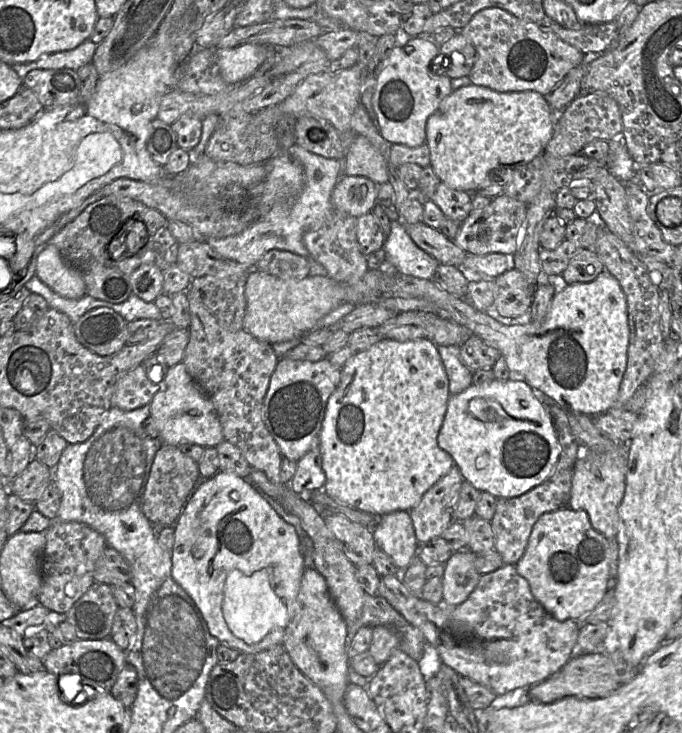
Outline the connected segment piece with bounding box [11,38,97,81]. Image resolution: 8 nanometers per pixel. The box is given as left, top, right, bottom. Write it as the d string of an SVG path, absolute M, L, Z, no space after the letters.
M89 38L72 50L45 54L33 62L14 64L11 67L22 81L30 71L35 69L69 68L76 71L92 62L96 47L97 45Z

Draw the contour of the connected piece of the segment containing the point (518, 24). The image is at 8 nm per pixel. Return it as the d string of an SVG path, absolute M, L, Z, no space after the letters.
M491 7L477 12L461 30L475 47L477 59L468 75L472 84L488 87L497 92L535 91L549 95L568 72L583 63L584 54L576 47L564 42L553 32L542 30L534 22L522 20L506 10Z

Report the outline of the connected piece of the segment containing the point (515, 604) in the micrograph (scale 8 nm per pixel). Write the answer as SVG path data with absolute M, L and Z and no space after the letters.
M504 564L497 570L494 570L487 574L481 574L477 586L468 596L468 598L463 603L454 608L448 608L444 605L444 603L433 604L421 597L415 596L405 586L399 573L395 575L380 577L378 596L386 599L387 602L405 618L406 621L408 621L412 626L418 628L421 631L426 643L429 643L437 648L441 661L444 665L447 665L454 669L460 676L469 678L487 687L496 695L504 695L518 688L530 688L531 686L546 680L547 678L558 672L576 654L577 651L578 634L580 626L582 624L580 623L580 620L567 619L564 622L560 622L555 619L535 599L531 592L528 581L518 574L515 565L512 564Z

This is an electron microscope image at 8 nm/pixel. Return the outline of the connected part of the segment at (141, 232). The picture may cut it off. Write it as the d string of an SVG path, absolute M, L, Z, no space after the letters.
M129 219L108 245L110 257L122 260L142 249L148 240L146 225L139 220Z

